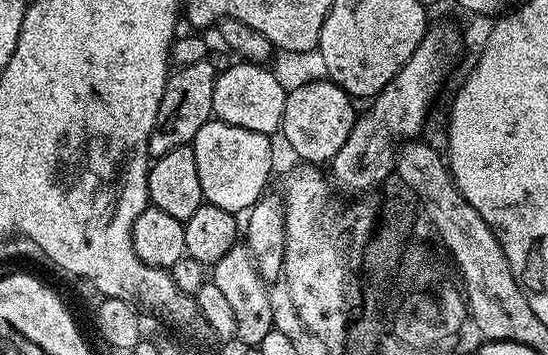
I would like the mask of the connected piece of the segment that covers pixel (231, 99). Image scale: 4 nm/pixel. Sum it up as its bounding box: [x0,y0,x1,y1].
[212,62,286,136]

